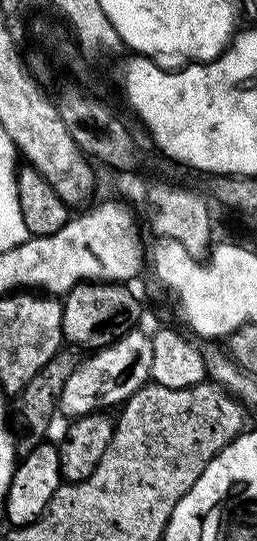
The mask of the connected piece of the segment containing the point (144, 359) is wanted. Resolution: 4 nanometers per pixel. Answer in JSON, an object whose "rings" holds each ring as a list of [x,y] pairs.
{"rings":[[[132,330],[122,336],[117,342],[113,342],[109,346],[92,351],[88,360],[84,359],[73,370],[73,374],[69,374],[69,382],[65,382],[65,390],[61,390],[61,398],[59,399],[58,411],[63,412],[70,418],[78,418],[81,416],[89,416],[98,413],[100,410],[111,410],[116,406],[126,404],[127,399],[132,396],[137,389],[143,387],[144,384],[151,380],[151,371],[153,370],[153,342],[148,333],[139,332],[140,330]]]}

